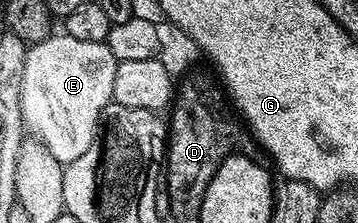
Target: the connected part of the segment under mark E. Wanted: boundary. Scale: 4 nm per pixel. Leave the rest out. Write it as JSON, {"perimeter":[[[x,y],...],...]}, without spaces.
{"perimeter":[[[64,32],[54,33],[25,51],[21,118],[63,164],[74,162],[91,148],[101,114],[113,102],[117,58],[105,42],[75,40]]]}

